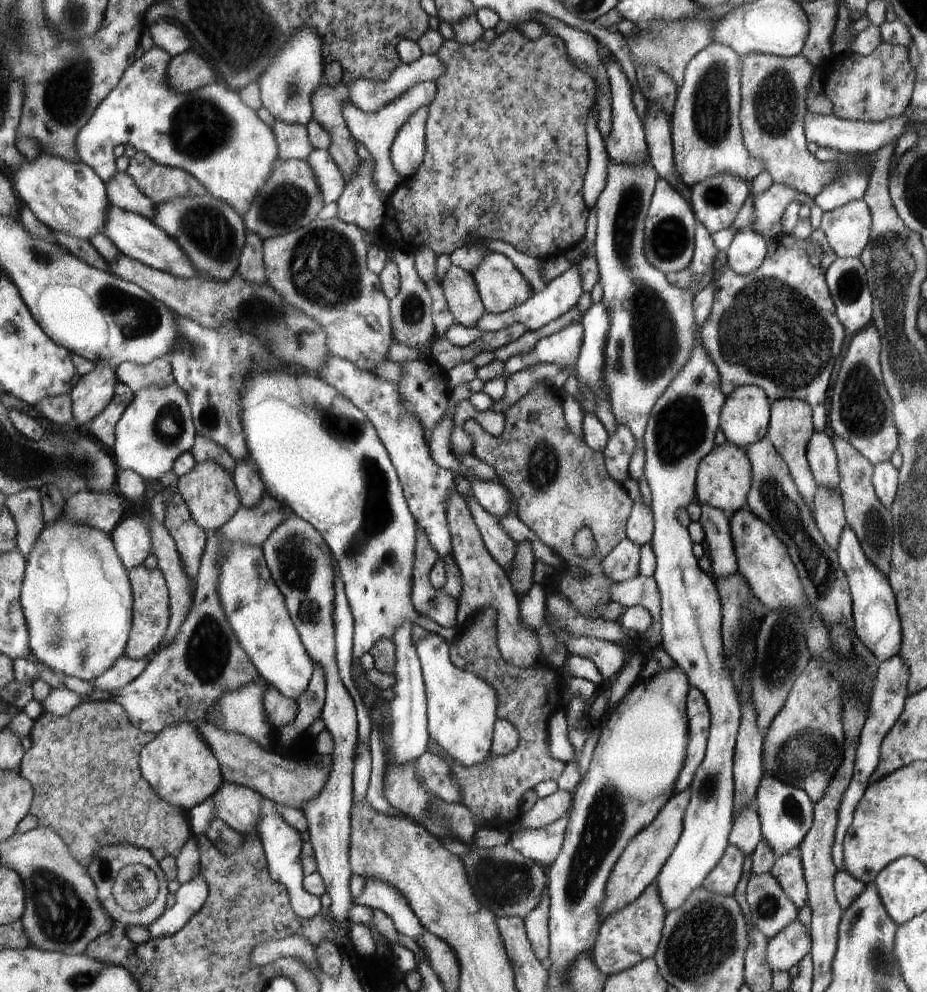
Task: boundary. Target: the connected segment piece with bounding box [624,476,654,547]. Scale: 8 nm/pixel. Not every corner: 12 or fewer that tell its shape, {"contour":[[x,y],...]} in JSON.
{"contour":[[638,483],[624,484],[633,507],[627,538],[639,547],[654,536],[653,514],[642,503]]}

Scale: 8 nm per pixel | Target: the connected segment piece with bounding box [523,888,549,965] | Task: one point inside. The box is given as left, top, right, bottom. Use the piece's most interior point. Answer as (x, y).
(537, 922)

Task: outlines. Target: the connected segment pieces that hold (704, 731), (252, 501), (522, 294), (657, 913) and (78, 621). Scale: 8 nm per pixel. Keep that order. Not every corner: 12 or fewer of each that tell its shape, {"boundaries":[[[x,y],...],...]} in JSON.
{"boundaries":[[[700,689],[687,694],[687,758],[674,795],[706,758],[711,711]],[[252,460],[235,463],[242,505],[254,506],[265,486]],[[489,252],[472,273],[489,313],[524,304],[534,289],[515,264]],[[656,880],[590,950],[604,976],[652,959],[667,913]],[[62,511],[21,592],[39,666],[92,683],[134,621],[103,530]]]}

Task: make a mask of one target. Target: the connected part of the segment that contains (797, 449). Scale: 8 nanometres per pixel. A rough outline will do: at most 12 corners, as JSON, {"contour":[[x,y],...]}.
{"contour":[[771,403],[766,438],[786,461],[813,512],[817,482],[807,444],[815,431],[811,406]]}

